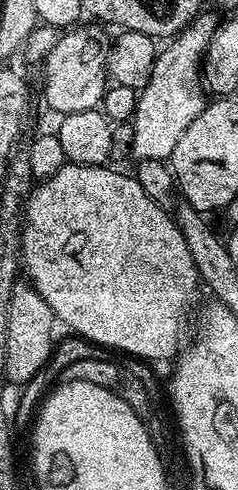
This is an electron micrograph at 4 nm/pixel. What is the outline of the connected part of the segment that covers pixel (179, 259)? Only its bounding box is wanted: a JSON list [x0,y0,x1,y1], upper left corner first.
[21,164,199,358]

